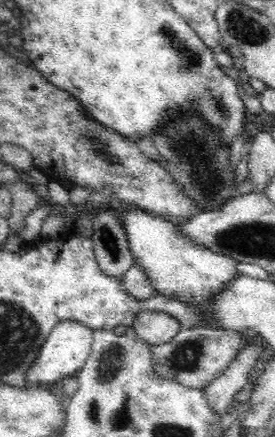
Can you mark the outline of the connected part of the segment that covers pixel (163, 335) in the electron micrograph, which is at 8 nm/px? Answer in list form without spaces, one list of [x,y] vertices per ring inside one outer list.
[[[145,311],[138,314],[132,328],[138,338],[156,347],[172,342],[172,338],[180,332],[181,325],[170,314]]]

